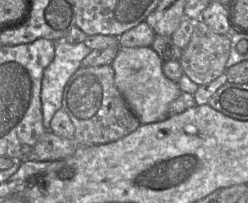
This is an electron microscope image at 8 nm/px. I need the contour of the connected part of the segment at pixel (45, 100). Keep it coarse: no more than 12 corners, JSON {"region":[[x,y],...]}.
{"region":[[55,42],[44,70],[46,130],[62,107],[64,87],[90,52],[84,42]]}

